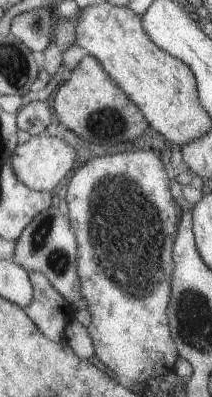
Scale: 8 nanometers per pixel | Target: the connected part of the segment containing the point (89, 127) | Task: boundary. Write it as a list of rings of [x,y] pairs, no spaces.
[[[92,55],[83,58],[58,88],[54,110],[60,123],[81,139],[81,144],[118,144],[130,142],[146,132],[149,123],[142,111],[127,97],[122,87],[104,70]]]

